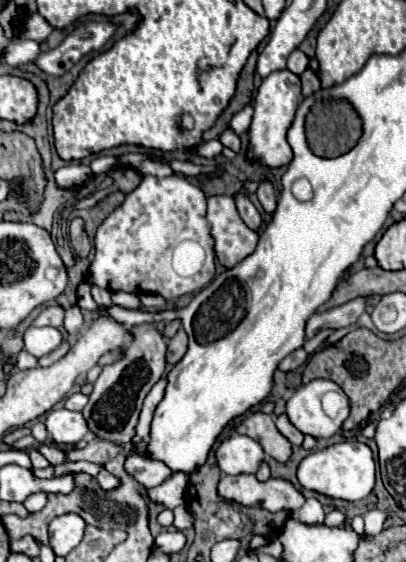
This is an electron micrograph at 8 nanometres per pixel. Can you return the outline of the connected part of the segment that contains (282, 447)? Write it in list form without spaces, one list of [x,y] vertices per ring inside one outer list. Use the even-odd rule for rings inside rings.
[[[255,412],[251,416],[247,416],[239,426],[237,426],[239,434],[245,434],[253,440],[257,440],[265,454],[275,458],[277,462],[287,462],[293,454],[293,446],[291,442],[275,428],[275,422],[269,414],[263,412]]]

